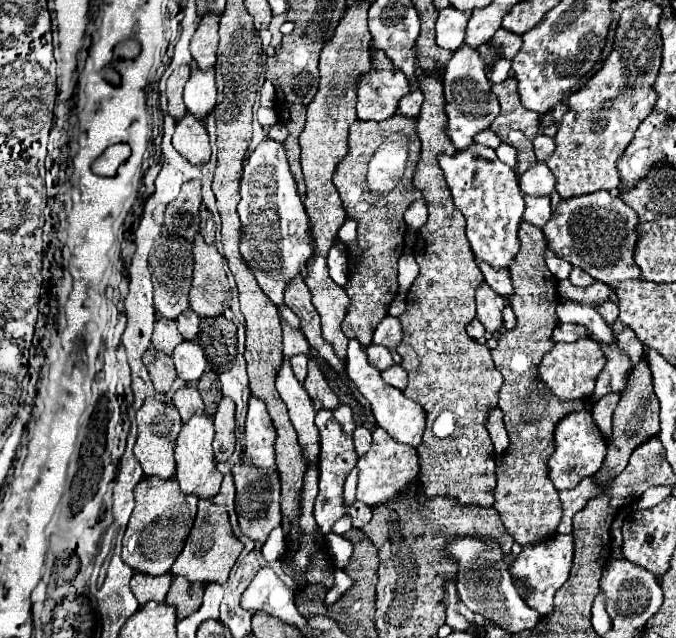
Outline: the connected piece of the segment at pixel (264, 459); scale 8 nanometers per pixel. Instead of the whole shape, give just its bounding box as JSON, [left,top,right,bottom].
[243,396,277,470]

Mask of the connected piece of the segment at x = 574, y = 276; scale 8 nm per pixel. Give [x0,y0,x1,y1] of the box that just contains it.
[569,268,593,286]

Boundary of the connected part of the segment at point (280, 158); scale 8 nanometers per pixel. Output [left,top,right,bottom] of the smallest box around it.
[237,138,313,308]

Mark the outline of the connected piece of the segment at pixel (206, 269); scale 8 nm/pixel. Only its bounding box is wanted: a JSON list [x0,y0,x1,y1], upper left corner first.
[189,236,231,318]

